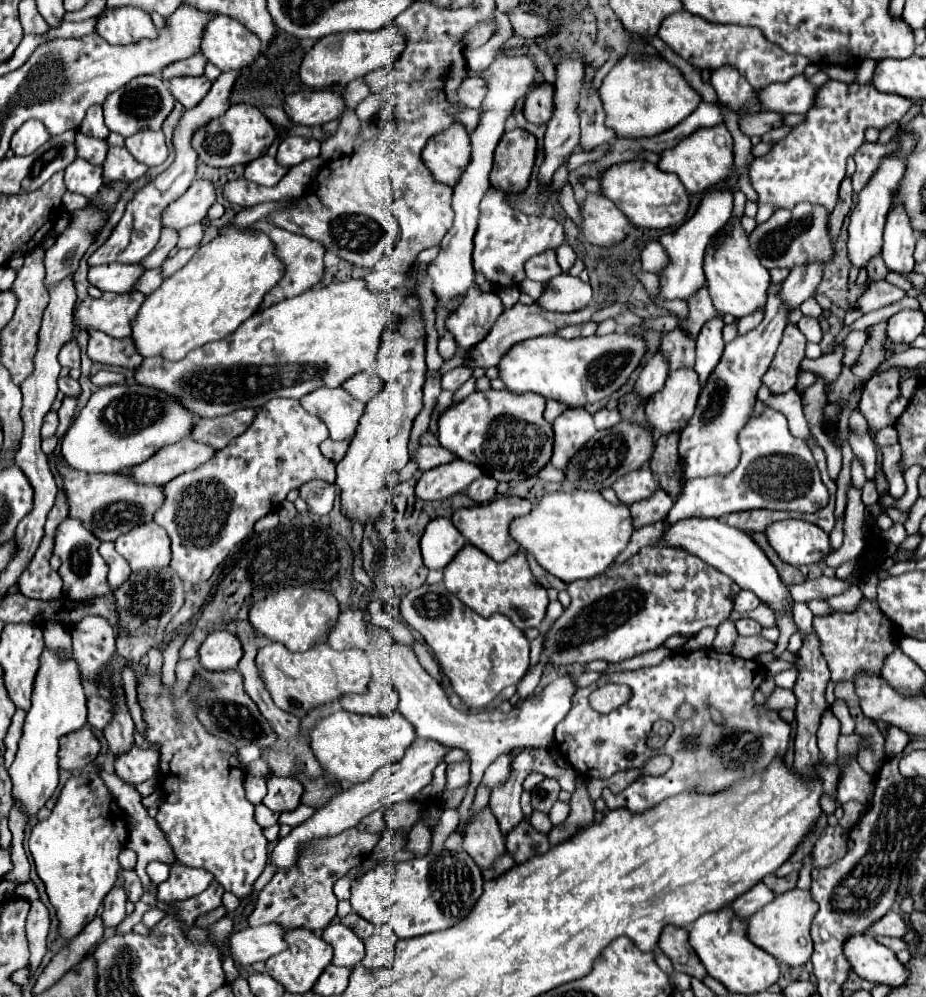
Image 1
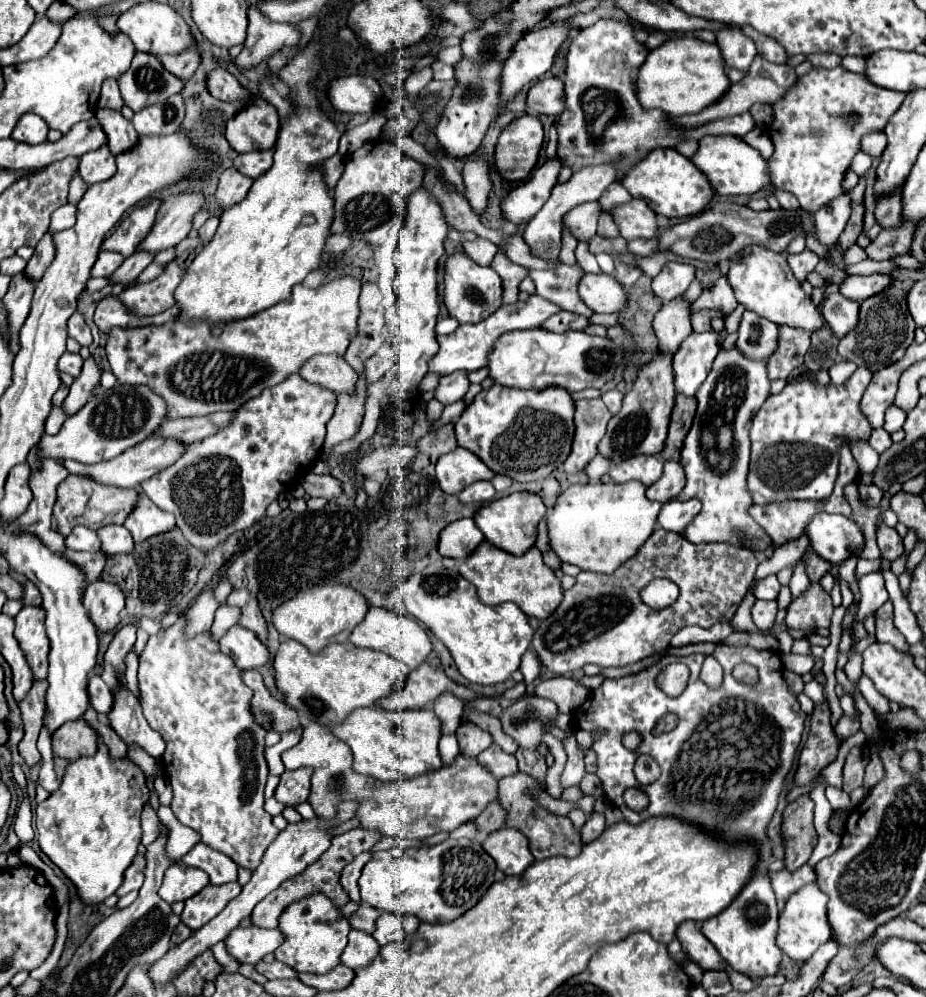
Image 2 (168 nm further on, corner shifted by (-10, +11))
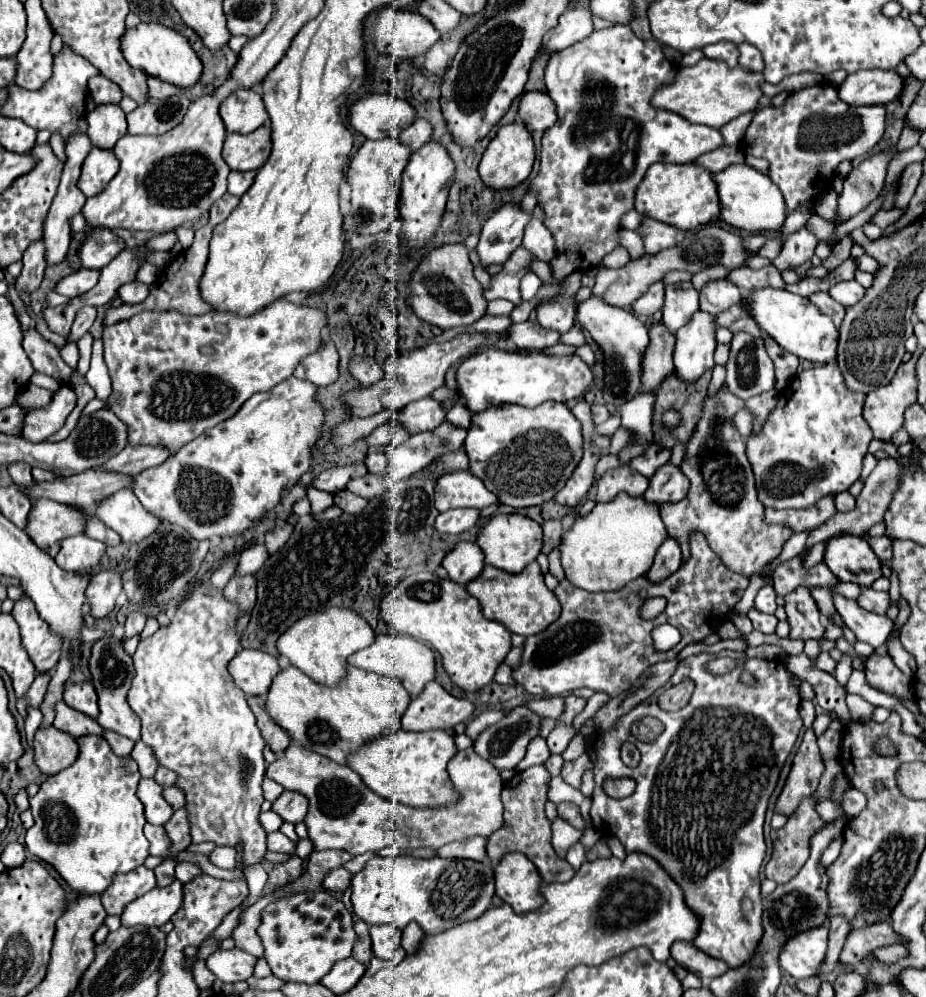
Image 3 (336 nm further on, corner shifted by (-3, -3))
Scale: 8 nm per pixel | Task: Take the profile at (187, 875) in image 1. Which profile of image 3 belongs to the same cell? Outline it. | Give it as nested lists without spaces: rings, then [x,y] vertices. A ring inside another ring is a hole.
[[[174,879],[168,887],[154,887],[146,895],[140,895],[132,903],[128,903],[120,915],[124,927],[160,927],[180,909],[182,883]]]

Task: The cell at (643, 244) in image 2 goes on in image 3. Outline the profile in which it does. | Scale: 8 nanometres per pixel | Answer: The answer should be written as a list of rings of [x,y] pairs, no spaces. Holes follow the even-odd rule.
[[[618,247],[616,251],[612,251],[610,255],[606,255],[602,261],[600,261],[600,265],[602,267],[624,267],[626,263],[630,261],[630,255],[628,255],[628,251],[624,249],[624,247]]]

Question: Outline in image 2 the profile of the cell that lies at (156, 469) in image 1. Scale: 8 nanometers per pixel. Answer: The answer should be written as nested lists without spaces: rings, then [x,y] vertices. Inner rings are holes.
[[[153,435],[153,437],[147,437],[145,441],[141,441],[139,445],[135,445],[135,449],[127,449],[127,453],[121,453],[119,457],[115,457],[111,461],[101,461],[95,465],[83,465],[83,463],[75,463],[75,461],[67,459],[63,465],[69,469],[69,473],[91,475],[91,477],[95,477],[95,481],[99,481],[103,485],[137,489],[143,481],[151,479],[155,473],[161,473],[163,469],[173,465],[185,451],[187,451],[187,443],[177,441],[177,439],[169,439],[169,437],[155,437]]]

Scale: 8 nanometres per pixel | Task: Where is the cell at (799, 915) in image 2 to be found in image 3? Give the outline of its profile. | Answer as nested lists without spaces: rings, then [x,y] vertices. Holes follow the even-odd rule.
[[[812,929],[788,939],[784,953],[780,953],[780,967],[794,979],[814,977],[824,965],[828,947],[828,929]]]

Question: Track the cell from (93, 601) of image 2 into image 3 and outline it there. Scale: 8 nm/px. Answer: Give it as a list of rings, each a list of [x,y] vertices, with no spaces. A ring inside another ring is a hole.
[[[100,569],[86,589],[86,599],[90,601],[90,613],[96,619],[108,617],[108,613],[116,605],[120,591],[122,591],[122,575],[114,569]]]

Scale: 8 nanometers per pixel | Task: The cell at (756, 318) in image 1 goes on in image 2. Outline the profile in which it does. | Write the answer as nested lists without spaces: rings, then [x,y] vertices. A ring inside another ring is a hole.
[[[745,311],[737,345],[747,357],[769,357],[777,347],[777,325],[757,313]]]

